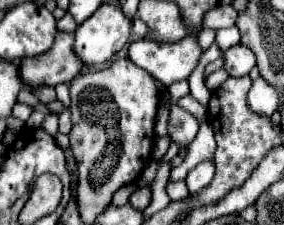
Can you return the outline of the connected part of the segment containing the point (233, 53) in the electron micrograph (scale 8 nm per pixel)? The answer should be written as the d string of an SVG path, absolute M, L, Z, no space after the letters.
M236 44L224 52L224 68L234 78L246 76L254 66L254 52L250 52L250 48L246 48L244 44Z

